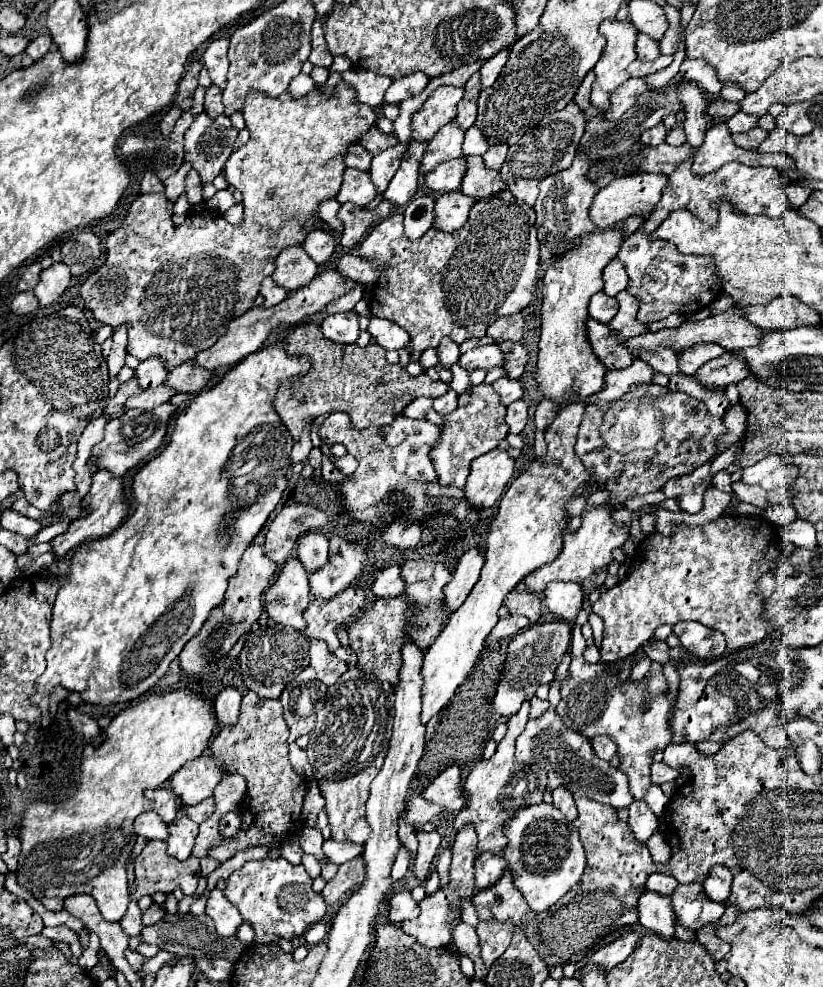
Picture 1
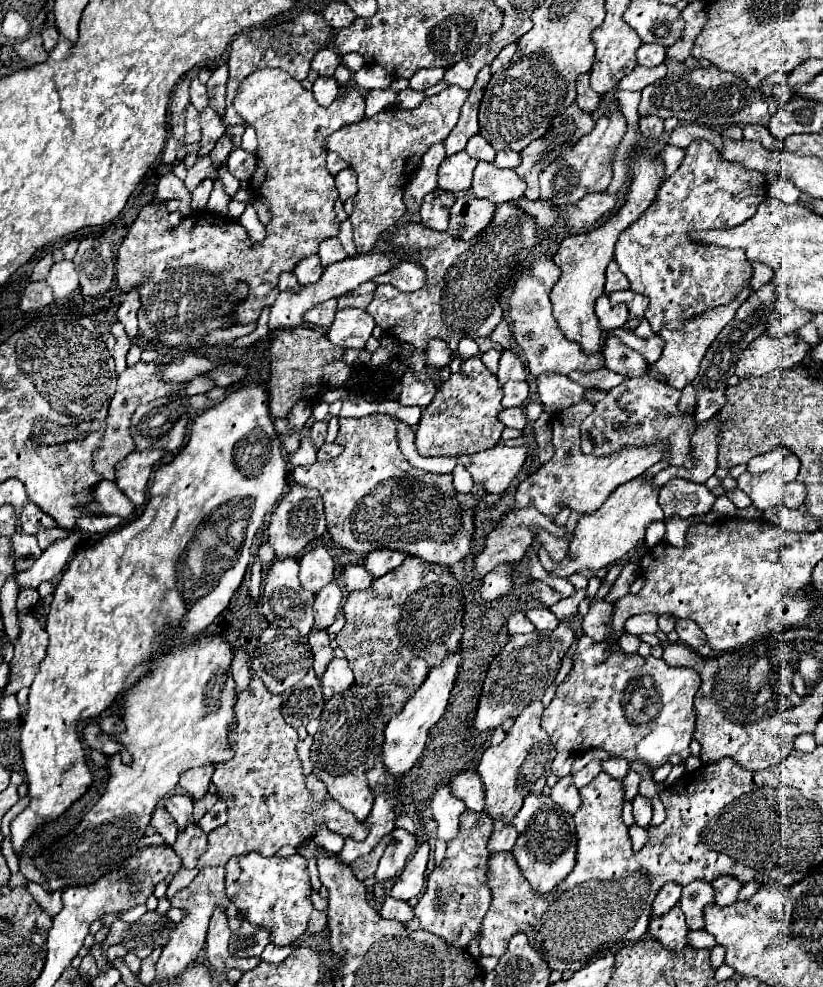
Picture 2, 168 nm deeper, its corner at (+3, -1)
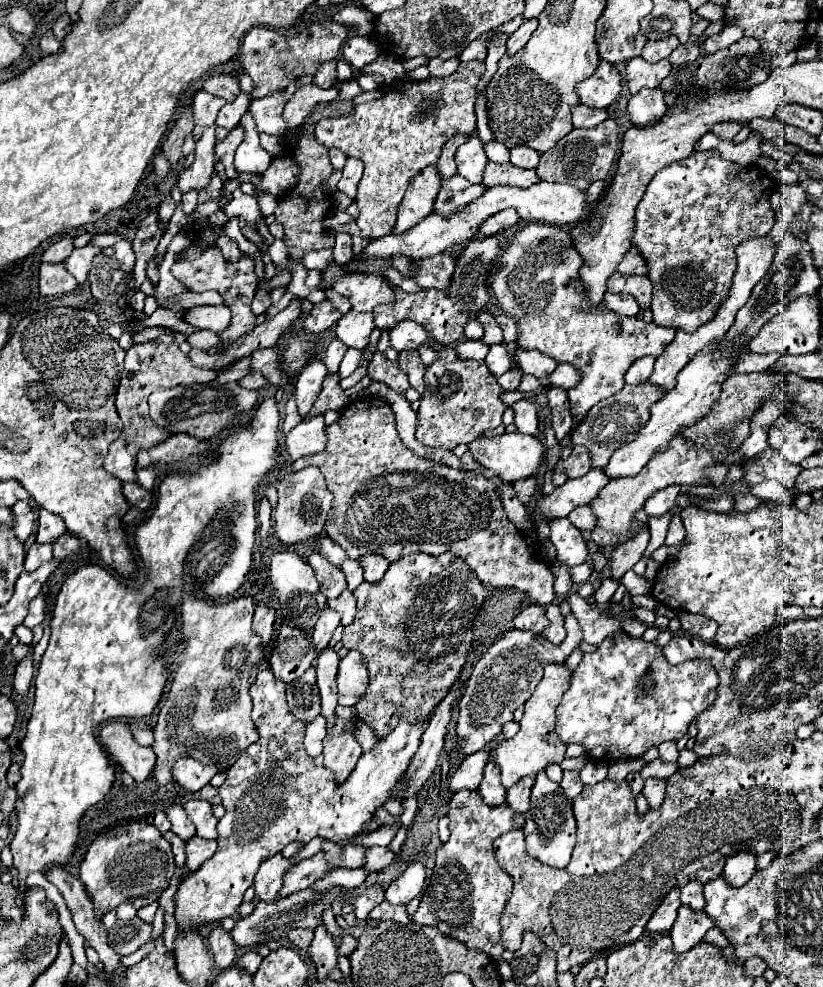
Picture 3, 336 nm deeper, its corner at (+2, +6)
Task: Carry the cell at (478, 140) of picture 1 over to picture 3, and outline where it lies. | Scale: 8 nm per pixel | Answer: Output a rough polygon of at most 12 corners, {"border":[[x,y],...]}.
{"border":[[498,140],[486,142],[492,162],[508,162],[508,148]]}

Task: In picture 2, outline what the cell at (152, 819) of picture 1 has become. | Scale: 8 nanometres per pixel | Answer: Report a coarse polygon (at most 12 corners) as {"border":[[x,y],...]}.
{"border":[[157,807],[151,825],[173,845],[179,827],[165,807]]}

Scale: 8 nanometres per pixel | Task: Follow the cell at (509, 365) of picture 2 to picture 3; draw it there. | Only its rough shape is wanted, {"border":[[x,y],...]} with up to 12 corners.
{"border":[[512,366],[498,378],[504,390],[516,390],[522,370]]}

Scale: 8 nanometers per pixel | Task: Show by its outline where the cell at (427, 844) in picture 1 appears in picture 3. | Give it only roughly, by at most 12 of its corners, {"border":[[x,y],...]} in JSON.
{"border":[[412,862],[388,886],[390,904],[420,896],[426,864]]}

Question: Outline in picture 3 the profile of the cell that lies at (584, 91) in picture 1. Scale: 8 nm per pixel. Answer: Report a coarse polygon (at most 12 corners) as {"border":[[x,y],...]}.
{"border":[[604,60],[588,80],[576,84],[580,102],[610,106],[622,84]]}

